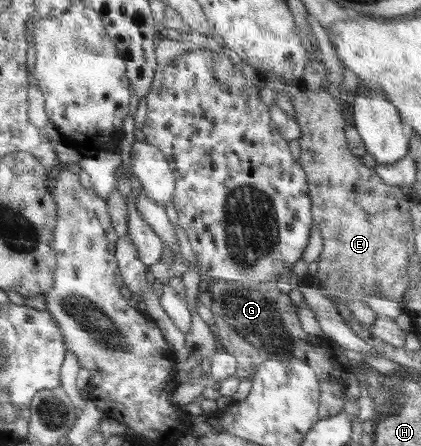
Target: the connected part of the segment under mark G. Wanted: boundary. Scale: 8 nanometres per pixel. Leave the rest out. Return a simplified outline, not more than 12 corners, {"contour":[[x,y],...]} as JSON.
{"contour":[[209,281],[217,341],[252,378],[307,361],[319,419],[343,412],[342,374],[275,282]]}

